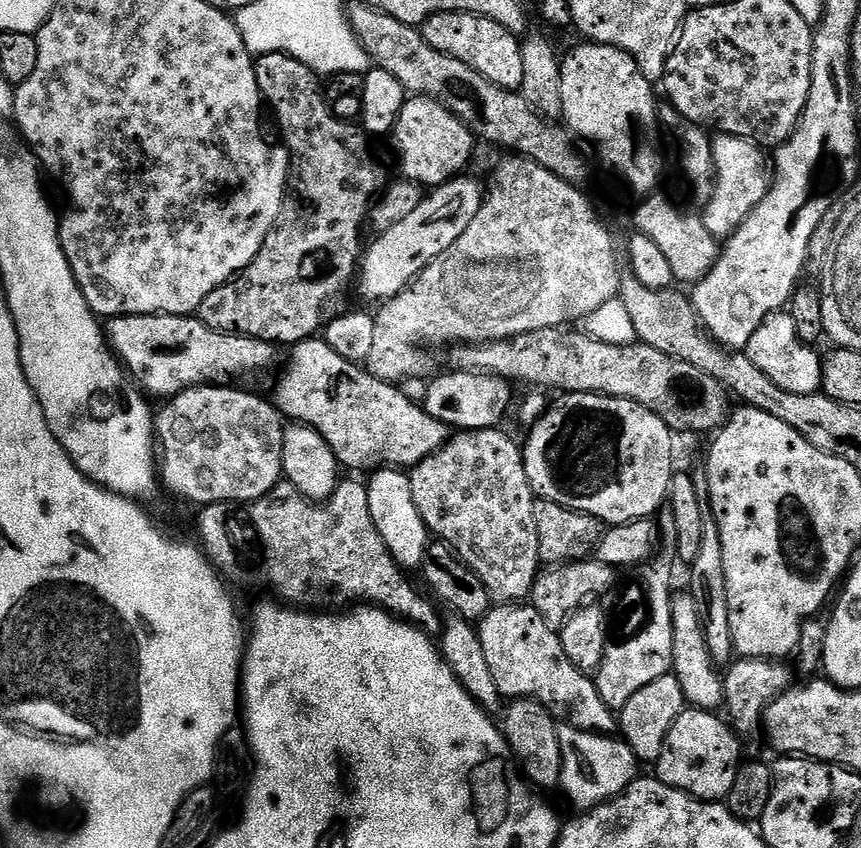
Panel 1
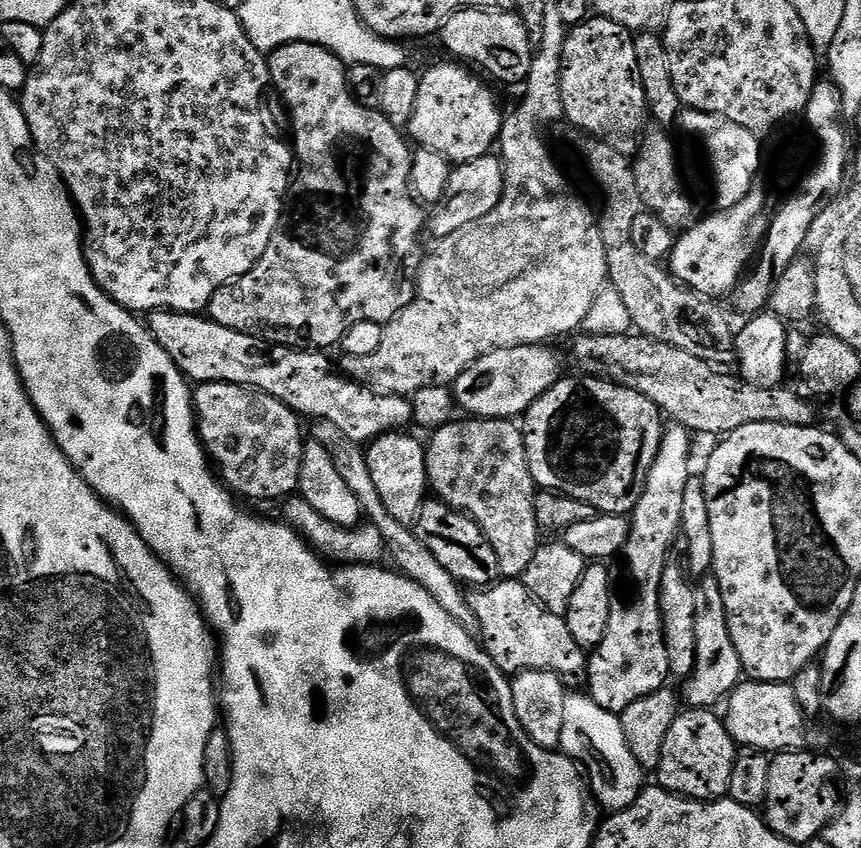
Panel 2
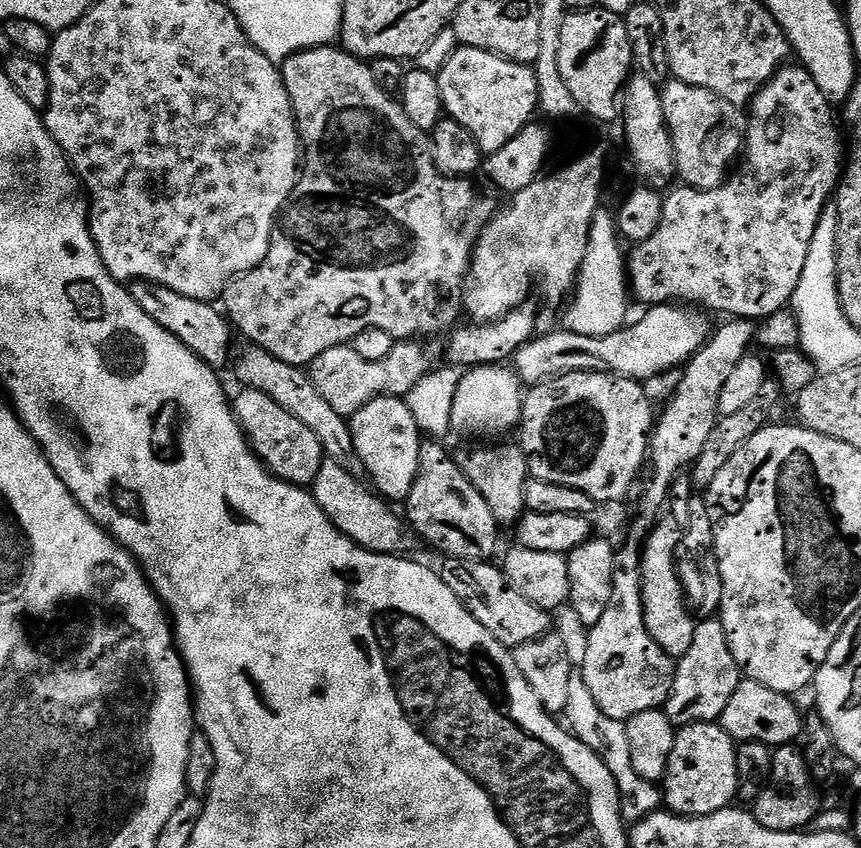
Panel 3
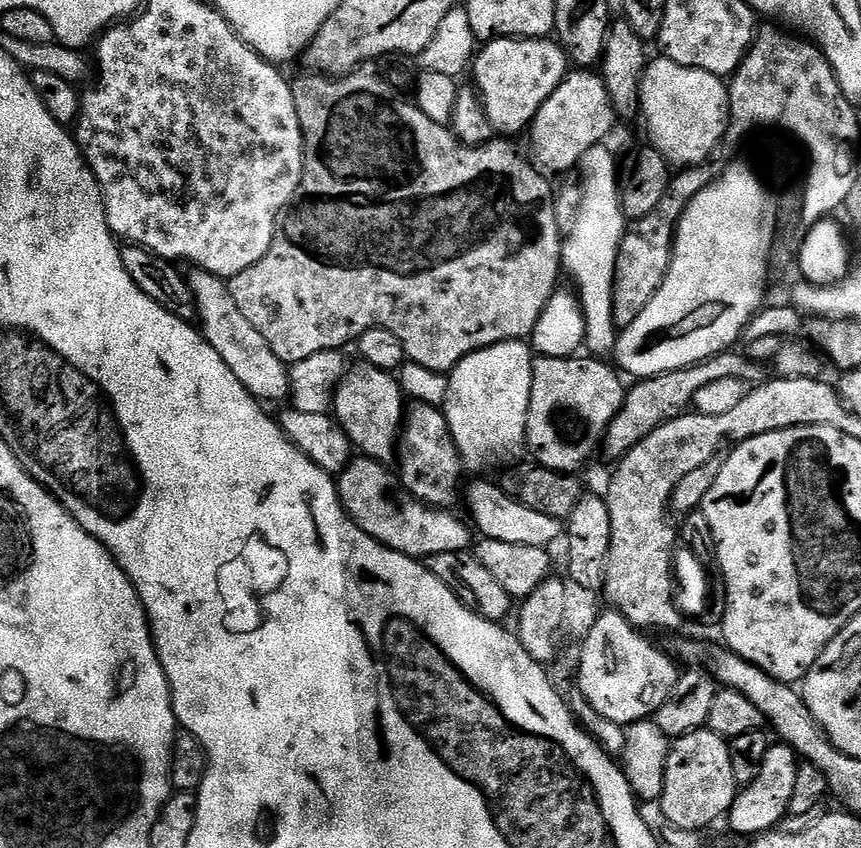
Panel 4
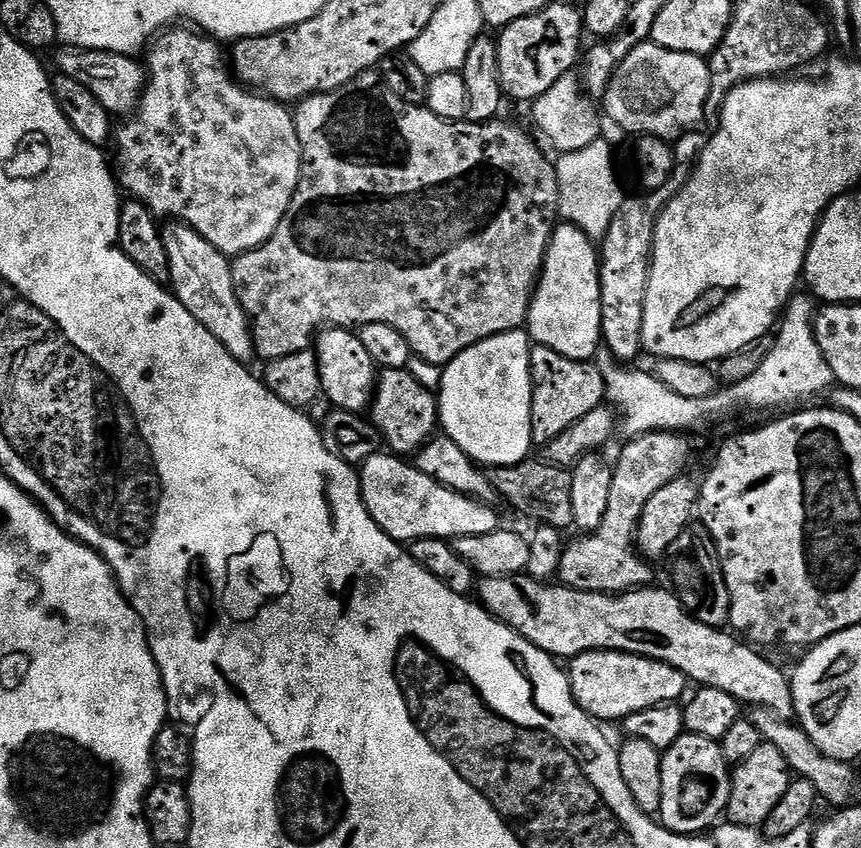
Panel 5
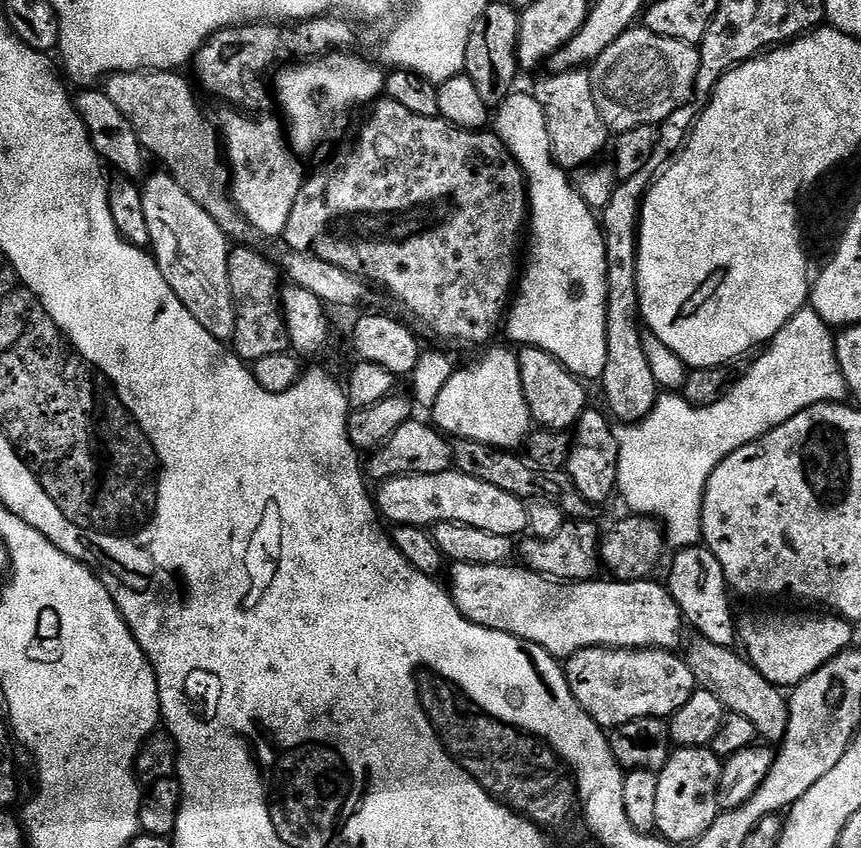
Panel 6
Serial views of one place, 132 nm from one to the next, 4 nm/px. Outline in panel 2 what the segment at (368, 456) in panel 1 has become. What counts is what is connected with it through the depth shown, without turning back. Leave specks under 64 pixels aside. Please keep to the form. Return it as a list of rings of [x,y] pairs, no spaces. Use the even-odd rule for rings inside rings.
[[[149,312],[146,327],[152,337],[170,354],[182,375],[201,384],[237,384],[254,388],[282,402],[301,418],[309,416],[312,422],[325,420],[338,426],[346,438],[367,446],[385,432],[398,432],[413,423],[411,399],[403,396],[382,396],[371,388],[345,376],[332,364],[331,355],[320,350],[287,348],[271,344],[250,334],[218,326],[207,315],[194,312]]]

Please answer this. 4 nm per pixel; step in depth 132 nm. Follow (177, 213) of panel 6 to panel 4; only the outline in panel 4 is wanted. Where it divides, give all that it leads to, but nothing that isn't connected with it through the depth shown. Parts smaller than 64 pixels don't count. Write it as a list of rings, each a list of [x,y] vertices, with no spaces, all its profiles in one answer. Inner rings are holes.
[[[192,268],[186,279],[196,303],[198,327],[204,333],[206,342],[210,342],[214,350],[218,350],[222,362],[230,366],[234,378],[238,378],[238,382],[246,386],[249,394],[261,402],[287,401],[289,365],[283,364],[277,358],[274,350],[270,350],[270,346],[262,338],[262,334],[258,334],[258,330],[254,330],[254,326],[250,326],[250,321],[240,313],[234,298],[230,298],[227,283],[221,277],[201,268]]]

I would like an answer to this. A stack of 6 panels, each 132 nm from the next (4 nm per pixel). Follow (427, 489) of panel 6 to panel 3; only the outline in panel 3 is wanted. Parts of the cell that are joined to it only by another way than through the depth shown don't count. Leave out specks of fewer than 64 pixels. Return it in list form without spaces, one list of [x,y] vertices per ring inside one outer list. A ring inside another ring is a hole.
[[[325,459],[322,470],[318,470],[318,478],[310,485],[310,491],[312,497],[318,502],[318,506],[322,506],[326,518],[330,518],[330,522],[338,526],[338,530],[346,534],[346,538],[350,538],[358,546],[371,552],[407,553],[410,532],[405,521],[401,517],[400,521],[388,509],[391,508],[389,501],[372,491],[367,483],[364,483],[365,485],[362,483],[364,482],[361,479],[342,470],[342,466]]]

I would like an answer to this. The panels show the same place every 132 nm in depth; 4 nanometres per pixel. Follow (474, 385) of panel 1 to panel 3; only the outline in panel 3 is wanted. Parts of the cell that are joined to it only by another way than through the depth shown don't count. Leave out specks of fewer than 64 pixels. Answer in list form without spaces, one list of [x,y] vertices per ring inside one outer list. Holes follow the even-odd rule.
[[[671,303],[649,307],[645,311],[648,313],[633,328],[625,326],[600,340],[567,330],[552,332],[549,336],[537,335],[529,344],[517,350],[514,371],[528,386],[542,384],[553,376],[565,376],[568,372],[614,372],[617,376],[648,382],[651,376],[667,368],[679,369],[709,339],[708,316],[703,311],[700,313],[691,310],[691,307],[673,306]]]

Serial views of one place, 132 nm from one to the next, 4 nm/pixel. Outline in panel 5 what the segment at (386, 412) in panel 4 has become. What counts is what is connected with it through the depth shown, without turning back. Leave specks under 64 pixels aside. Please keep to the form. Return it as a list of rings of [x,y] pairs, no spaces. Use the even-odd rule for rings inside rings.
[[[327,327],[317,335],[314,351],[318,358],[323,399],[328,399],[331,407],[341,412],[367,413],[372,403],[378,369],[366,346],[362,346],[359,335],[346,328]]]

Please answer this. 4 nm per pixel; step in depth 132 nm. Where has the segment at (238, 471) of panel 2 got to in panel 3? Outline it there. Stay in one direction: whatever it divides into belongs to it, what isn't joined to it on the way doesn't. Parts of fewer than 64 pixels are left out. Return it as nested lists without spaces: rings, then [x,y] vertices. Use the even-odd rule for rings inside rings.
[[[240,390],[234,396],[234,411],[248,443],[264,461],[271,475],[288,484],[297,484],[300,488],[308,488],[315,482],[326,457],[322,442],[318,442],[314,430],[308,429],[303,422],[298,422],[298,418],[290,414],[290,410],[282,410],[282,406],[278,406],[278,402],[270,398],[270,394],[262,394],[262,390]]]

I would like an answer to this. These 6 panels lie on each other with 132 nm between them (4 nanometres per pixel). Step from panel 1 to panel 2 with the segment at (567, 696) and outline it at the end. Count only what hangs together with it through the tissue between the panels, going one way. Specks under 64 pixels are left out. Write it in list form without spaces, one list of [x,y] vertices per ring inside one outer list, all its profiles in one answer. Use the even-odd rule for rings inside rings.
[[[501,578],[486,588],[472,588],[467,597],[474,618],[478,618],[482,647],[505,674],[546,670],[565,682],[583,681],[587,677],[585,648],[574,642],[574,634],[570,634],[570,626],[562,616],[550,614],[533,598],[523,579]]]

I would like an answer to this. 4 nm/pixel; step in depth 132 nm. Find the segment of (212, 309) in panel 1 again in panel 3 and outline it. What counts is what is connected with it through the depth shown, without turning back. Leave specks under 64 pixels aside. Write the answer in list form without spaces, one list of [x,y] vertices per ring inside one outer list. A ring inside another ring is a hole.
[[[321,46],[307,48],[305,52],[295,52],[293,56],[282,61],[279,69],[282,82],[286,86],[286,94],[292,103],[296,129],[300,131],[302,171],[272,230],[270,250],[266,258],[257,268],[242,274],[237,280],[231,280],[226,286],[222,297],[222,312],[229,325],[239,335],[241,332],[248,339],[249,345],[266,350],[283,364],[292,364],[295,368],[311,366],[318,354],[334,350],[334,346],[351,345],[352,339],[362,334],[362,330],[386,330],[386,334],[390,334],[396,342],[420,338],[416,336],[442,335],[455,322],[456,315],[462,312],[460,287],[463,284],[465,287],[477,239],[484,231],[483,219],[472,220],[472,207],[476,204],[473,181],[468,178],[444,176],[437,170],[436,163],[432,161],[429,137],[421,128],[414,126],[410,118],[406,118],[401,104],[378,87],[378,82],[374,82],[374,74],[370,74],[368,64],[360,57],[344,51],[343,47]]]

